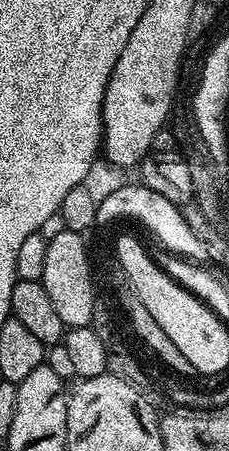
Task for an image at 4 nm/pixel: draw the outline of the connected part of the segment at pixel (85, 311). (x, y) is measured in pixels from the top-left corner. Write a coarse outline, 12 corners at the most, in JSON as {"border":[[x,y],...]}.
{"border":[[49,236],[40,282],[68,329],[93,324],[87,236]]}

